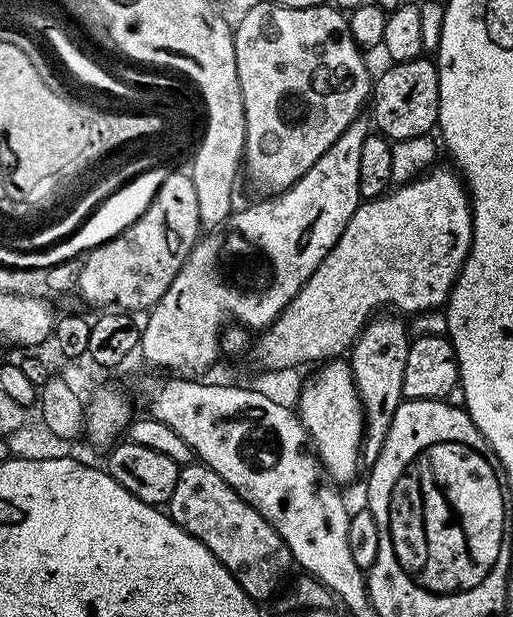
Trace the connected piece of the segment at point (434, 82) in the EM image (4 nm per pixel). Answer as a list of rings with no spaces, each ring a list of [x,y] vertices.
[[[422,57],[389,65],[381,76],[376,76],[372,84],[372,105],[372,122],[385,139],[396,141],[429,135],[437,127],[439,113],[439,73],[436,62],[432,58]]]

